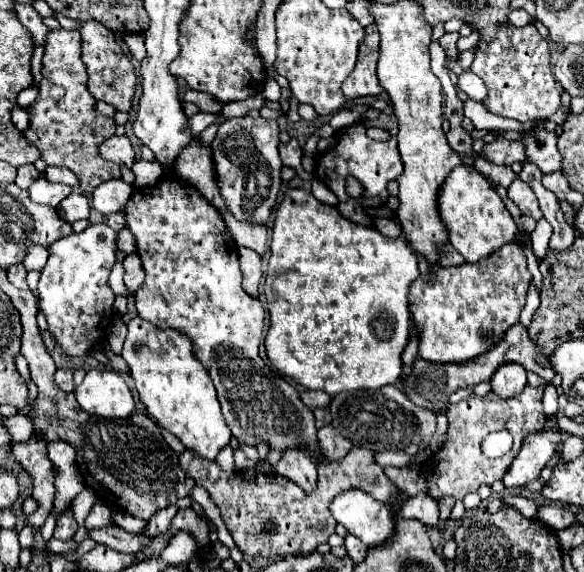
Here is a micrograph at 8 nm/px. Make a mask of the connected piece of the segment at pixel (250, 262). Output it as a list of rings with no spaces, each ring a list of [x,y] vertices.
[[[239,247],[239,263],[241,263],[241,275],[243,275],[243,291],[251,297],[259,295],[259,281],[261,281],[261,257],[247,249]]]

